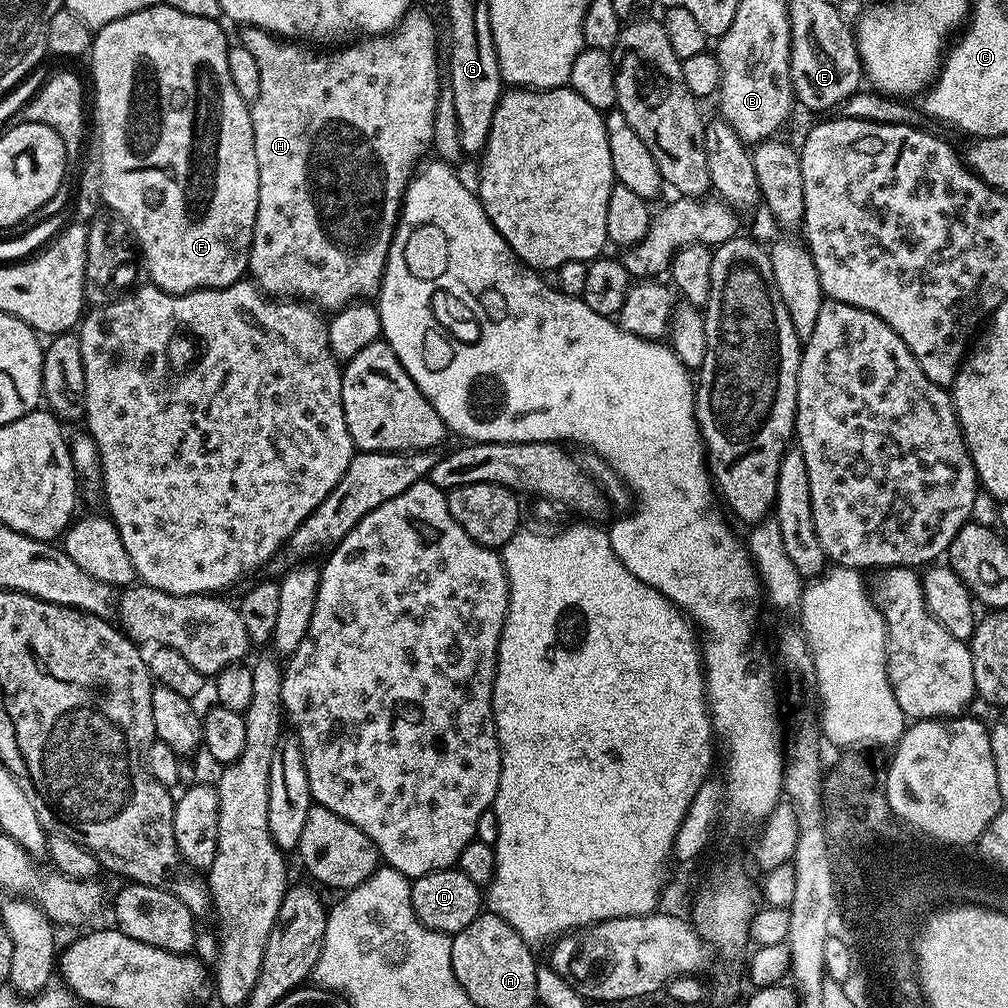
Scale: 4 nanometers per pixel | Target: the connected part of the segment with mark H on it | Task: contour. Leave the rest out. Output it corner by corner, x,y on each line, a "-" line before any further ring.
412,10
391,34
366,38
355,46
328,51
274,36
261,28
244,26
239,32
239,43
244,44
250,54
254,54
260,74
258,98
250,104
254,126
254,154
258,158
258,214
248,259
251,279
261,292
273,298
299,298
301,301
311,302
320,310
339,310
361,298
375,297
380,291
380,279
384,276
390,242
396,229
396,221
400,219
404,190
408,186
410,173
421,163
420,155
423,154
424,147
427,149
432,143
435,106
442,85
442,64
436,59
439,56
441,59
442,52
441,49
440,52
436,49
436,28
432,25
431,18
424,12

